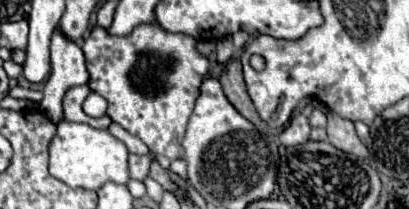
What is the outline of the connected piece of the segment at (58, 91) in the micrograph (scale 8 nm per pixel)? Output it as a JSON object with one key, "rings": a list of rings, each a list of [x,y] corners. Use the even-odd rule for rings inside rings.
{"rings":[[[58,26],[52,34],[52,76],[44,86],[44,98],[40,102],[42,112],[58,124],[62,120],[62,98],[70,86],[88,84],[86,58],[82,48],[70,40]]]}

